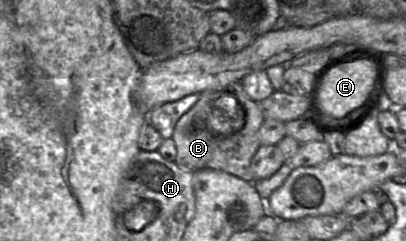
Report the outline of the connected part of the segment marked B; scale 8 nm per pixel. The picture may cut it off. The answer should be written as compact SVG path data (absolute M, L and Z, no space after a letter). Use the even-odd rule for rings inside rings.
M241 82L232 83L221 91L203 92L194 106L182 115L175 125L171 137L175 142L177 150L174 162L182 169L191 172L204 169L218 170L248 182L255 182L257 180L254 179L251 173L251 160L260 147L258 132L264 121L265 118L258 107L258 102L249 98ZM222 94L233 95L240 102L245 112L245 124L243 128L237 133L228 136L213 133L207 125L208 115L213 103Z

